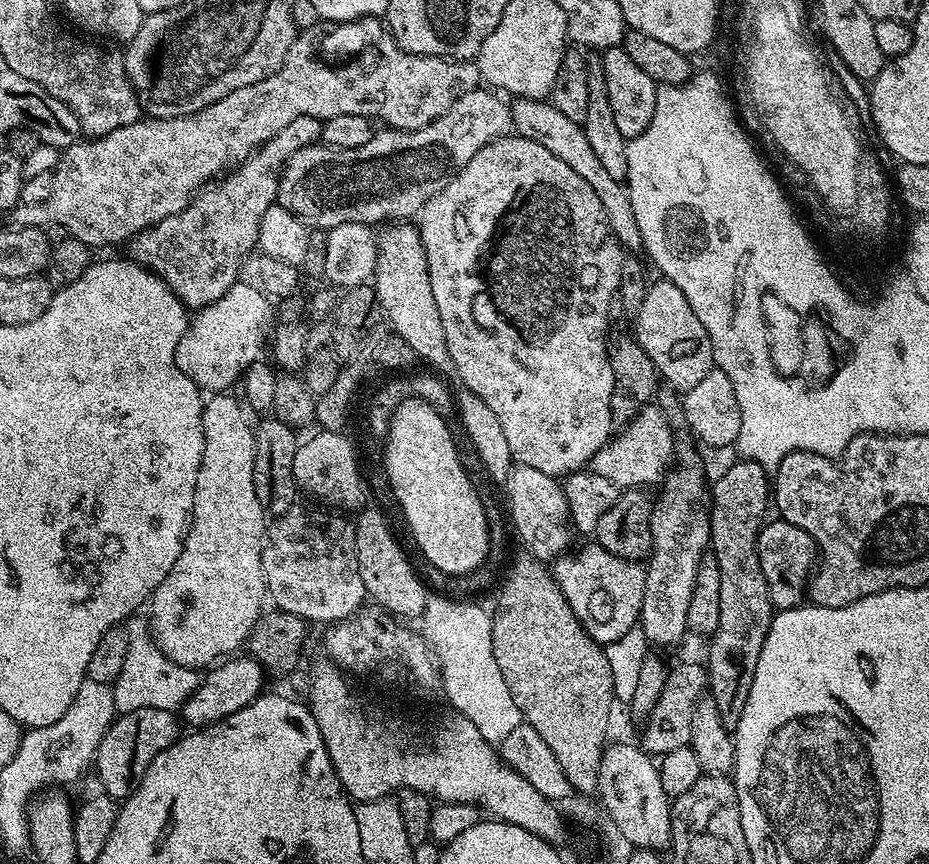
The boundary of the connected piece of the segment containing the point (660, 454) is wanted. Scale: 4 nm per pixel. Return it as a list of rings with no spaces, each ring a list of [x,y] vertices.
[[[649,402],[631,422],[623,425],[616,435],[593,454],[591,471],[614,482],[621,490],[659,485],[666,473],[673,467],[672,455],[676,452],[676,440],[672,437],[673,425],[660,409],[659,403]]]

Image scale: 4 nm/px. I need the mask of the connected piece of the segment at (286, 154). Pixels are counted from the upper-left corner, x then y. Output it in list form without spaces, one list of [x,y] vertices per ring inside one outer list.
[[[303,116],[278,130],[278,134],[257,148],[238,170],[197,192],[178,214],[137,234],[130,241],[131,259],[161,276],[189,310],[199,310],[218,302],[218,298],[241,279],[244,255],[258,245],[262,214],[266,214],[271,204],[277,203],[280,176],[286,162],[298,154],[298,150],[320,140],[320,126],[321,121]]]

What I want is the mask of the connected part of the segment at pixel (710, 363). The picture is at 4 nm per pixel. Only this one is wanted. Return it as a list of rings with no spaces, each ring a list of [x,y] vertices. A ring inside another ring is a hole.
[[[656,278],[648,284],[642,310],[638,310],[634,324],[634,338],[642,346],[645,357],[654,362],[659,379],[677,393],[694,390],[716,367],[710,334],[706,334],[706,326],[702,326],[698,314],[694,314],[690,302],[686,302],[686,294],[682,294],[674,282]]]

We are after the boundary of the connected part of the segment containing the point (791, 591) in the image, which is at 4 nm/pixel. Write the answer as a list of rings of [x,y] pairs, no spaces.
[[[782,518],[775,519],[769,519],[760,526],[756,543],[758,562],[762,566],[762,574],[766,574],[773,609],[799,608],[805,603],[808,585],[818,563],[816,543],[810,534],[806,534],[806,530]]]

